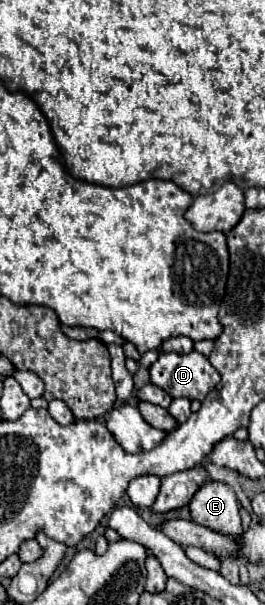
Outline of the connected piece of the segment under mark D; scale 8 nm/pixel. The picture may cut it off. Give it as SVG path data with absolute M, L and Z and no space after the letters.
M160 353L150 367L150 381L164 387L172 397L202 401L220 381L220 373L202 353Z

